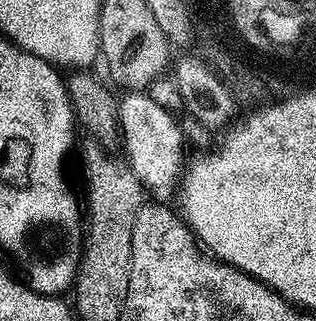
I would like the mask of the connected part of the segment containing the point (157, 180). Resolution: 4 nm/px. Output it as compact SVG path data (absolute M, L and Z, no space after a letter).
M135 90L130 94L124 95L119 100L119 130L121 133L122 151L127 151L125 162L133 170L133 174L139 181L143 183L144 189L148 193L151 192L156 201L170 201L170 196L176 195L177 189L181 184L181 177L185 172L185 160L183 164L183 132L179 129L179 124L174 115L165 110L161 110L161 106L157 106L153 102L153 98L149 98L142 91Z

